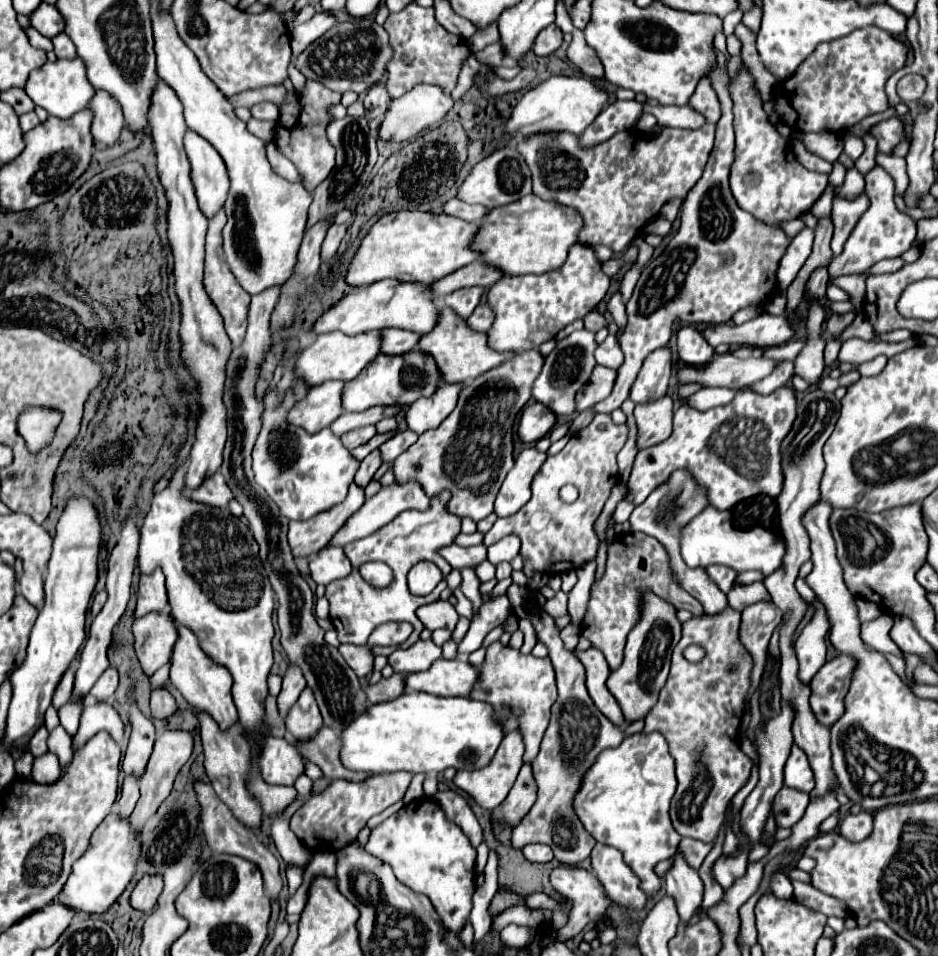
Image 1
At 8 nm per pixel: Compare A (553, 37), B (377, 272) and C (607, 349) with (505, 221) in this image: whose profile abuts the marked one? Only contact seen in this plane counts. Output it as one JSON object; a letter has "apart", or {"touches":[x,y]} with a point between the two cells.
{"A":"apart","B":{"touches":[471,242]},"C":"apart"}

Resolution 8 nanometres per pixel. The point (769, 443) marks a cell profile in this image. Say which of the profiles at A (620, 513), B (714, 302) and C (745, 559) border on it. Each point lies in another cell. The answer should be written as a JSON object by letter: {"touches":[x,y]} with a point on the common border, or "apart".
{"A":{"touches":[629,502]},"B":"apart","C":{"touches":[717,508]}}

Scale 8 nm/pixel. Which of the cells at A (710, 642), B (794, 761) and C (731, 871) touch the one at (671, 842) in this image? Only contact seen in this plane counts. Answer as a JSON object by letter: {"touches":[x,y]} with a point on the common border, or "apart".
{"A":{"touches":[674,776]},"B":"apart","C":"apart"}

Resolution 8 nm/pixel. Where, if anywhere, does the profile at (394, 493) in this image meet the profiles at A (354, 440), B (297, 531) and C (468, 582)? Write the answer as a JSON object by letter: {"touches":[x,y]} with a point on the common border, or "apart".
{"A":"apart","B":{"touches":[345,521]},"C":"apart"}

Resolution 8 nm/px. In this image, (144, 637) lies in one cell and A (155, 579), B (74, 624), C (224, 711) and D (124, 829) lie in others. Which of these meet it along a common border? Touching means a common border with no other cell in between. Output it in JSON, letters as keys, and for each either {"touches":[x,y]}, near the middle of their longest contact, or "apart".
{"A":{"touches":[150,611]},"B":"apart","C":{"touches":[175,642]},"D":"apart"}

